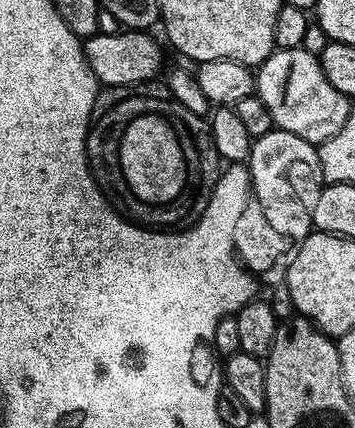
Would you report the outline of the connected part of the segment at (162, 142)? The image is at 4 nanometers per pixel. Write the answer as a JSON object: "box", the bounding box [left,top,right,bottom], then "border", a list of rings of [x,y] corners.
{"box":[119,115,185,203],"border":[[[137,115],[125,127],[125,132],[119,135],[120,154],[120,178],[125,179],[129,186],[130,196],[134,200],[141,200],[145,203],[165,203],[180,196],[185,190],[185,158],[181,148],[181,136],[173,127],[172,122],[167,118],[160,119],[157,115]]]}

